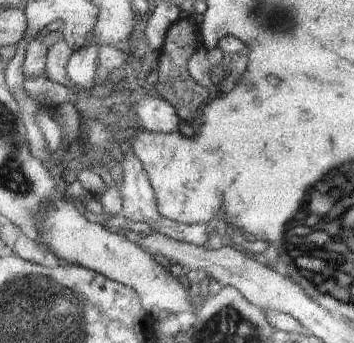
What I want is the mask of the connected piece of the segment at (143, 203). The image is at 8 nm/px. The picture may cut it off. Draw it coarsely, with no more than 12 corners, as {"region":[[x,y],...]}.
{"region":[[134,149],[120,164],[122,213],[154,232],[199,246],[212,227],[183,224],[158,207],[147,167]]}

